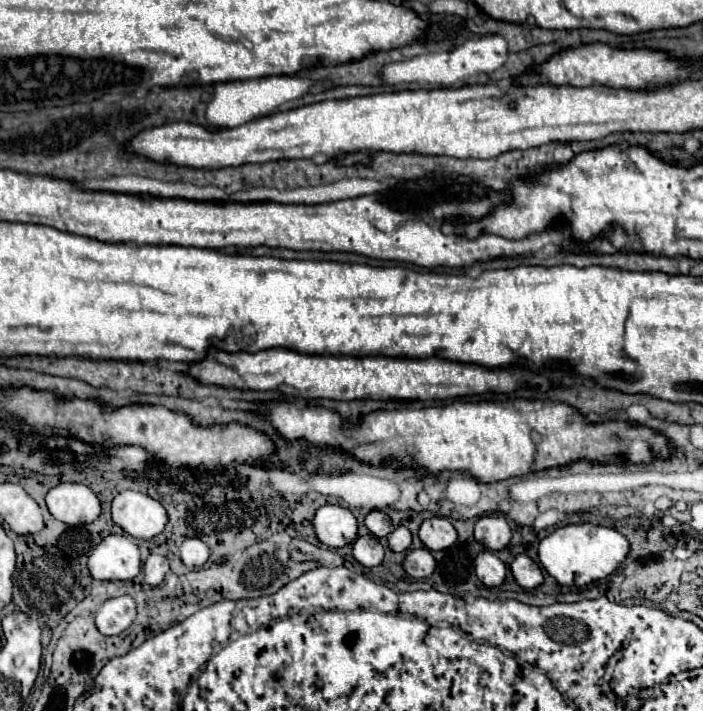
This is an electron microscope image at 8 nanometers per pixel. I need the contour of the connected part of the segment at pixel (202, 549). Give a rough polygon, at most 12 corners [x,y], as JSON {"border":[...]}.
{"border":[[200,539],[180,545],[180,559],[188,569],[208,561],[208,547]]}

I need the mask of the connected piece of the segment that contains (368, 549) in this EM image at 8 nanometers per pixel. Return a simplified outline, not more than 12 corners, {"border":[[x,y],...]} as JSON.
{"border":[[374,535],[352,543],[352,555],[360,565],[382,563],[384,547]]}

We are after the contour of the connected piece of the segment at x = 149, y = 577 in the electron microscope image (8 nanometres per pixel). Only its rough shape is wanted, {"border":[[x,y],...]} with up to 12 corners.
{"border":[[150,555],[144,561],[146,583],[156,587],[168,573],[168,559]]}

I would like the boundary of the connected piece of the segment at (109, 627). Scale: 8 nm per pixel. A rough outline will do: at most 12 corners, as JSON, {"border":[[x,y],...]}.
{"border":[[130,595],[104,601],[96,627],[104,635],[118,635],[136,617]]}

